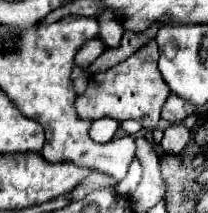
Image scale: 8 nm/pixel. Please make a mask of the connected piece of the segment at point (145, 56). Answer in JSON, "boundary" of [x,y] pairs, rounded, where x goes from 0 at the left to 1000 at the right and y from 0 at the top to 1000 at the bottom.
{"boundary":[[[721,188],[692,225],[673,225],[644,263],[625,263],[606,291],[519,319],[510,338],[452,347],[433,366],[433,413],[413,441],[375,451],[356,479],[365,535],[413,563],[471,563],[471,554],[548,554],[567,573],[596,573],[615,554],[663,563],[692,601],[750,601],[769,563],[769,516],[817,451],[808,394],[788,385],[769,329],[760,329],[760,216],[740,188]]]}

